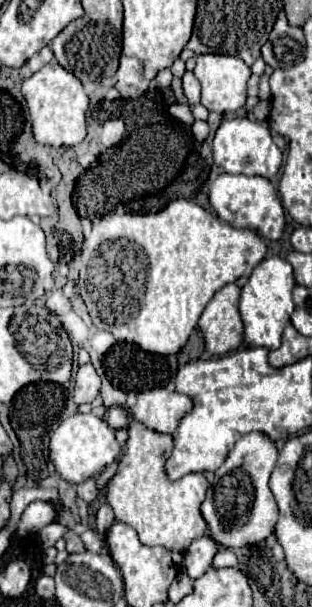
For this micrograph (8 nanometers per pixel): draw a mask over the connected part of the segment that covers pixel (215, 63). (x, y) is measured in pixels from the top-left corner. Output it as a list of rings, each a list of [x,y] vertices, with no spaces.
[[[198,55],[194,75],[202,85],[202,105],[216,113],[234,113],[246,103],[250,67],[228,55]]]

